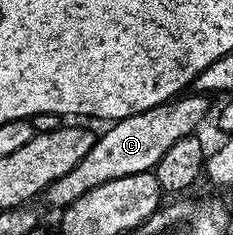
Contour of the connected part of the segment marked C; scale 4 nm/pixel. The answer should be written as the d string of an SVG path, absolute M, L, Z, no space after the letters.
M201 93L184 94L165 104L150 107L140 114L113 121L107 127L110 129L95 139L92 150L88 150L88 154L84 154L84 158L76 162L76 166L72 166L68 174L64 174L64 178L56 178L47 186L44 199L55 210L61 210L104 182L128 178L128 174L151 171L173 143L182 137L193 135L198 130L197 127L208 112L207 101L209 102L209 99Z

